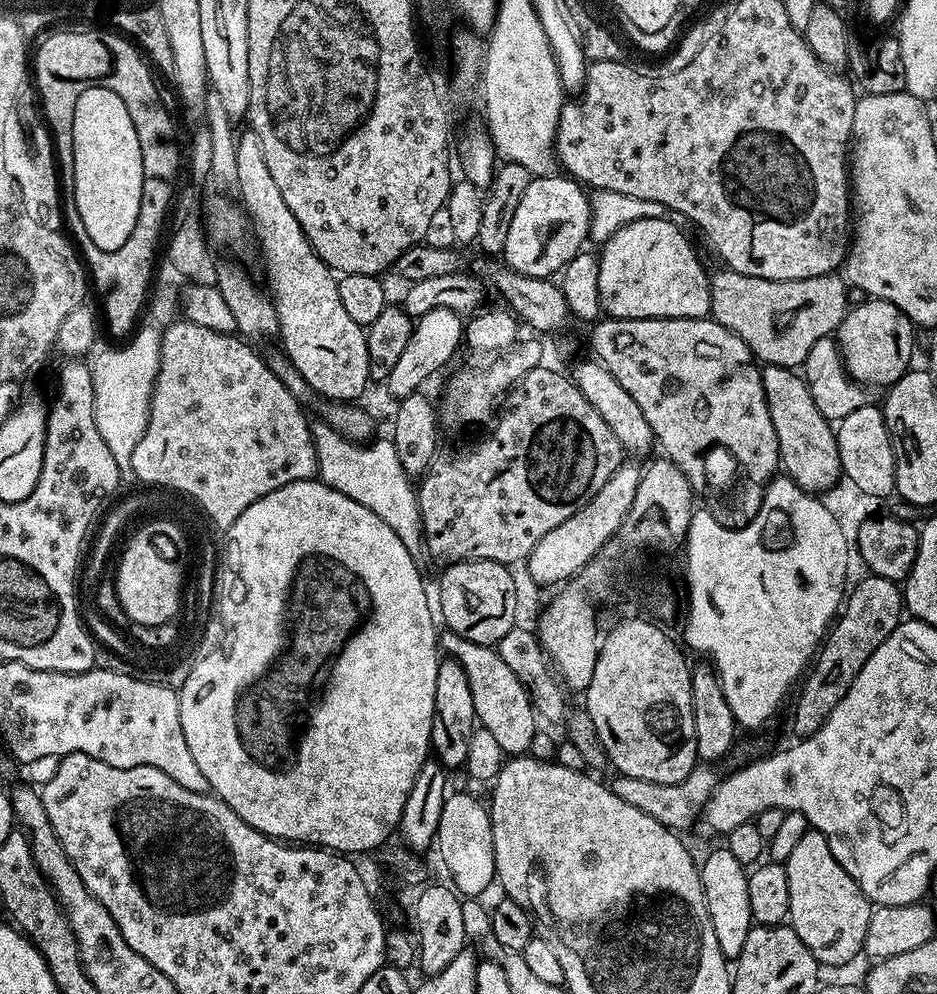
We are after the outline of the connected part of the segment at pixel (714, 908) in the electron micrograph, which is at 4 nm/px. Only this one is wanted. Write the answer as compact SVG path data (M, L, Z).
M727 846L716 848L704 864L699 865L700 881L706 898L706 910L710 910L710 923L714 925L714 935L718 938L718 946L724 959L732 962L742 954L742 946L746 946L746 934L754 927L750 914L750 890L748 889L748 872L734 854L730 854Z

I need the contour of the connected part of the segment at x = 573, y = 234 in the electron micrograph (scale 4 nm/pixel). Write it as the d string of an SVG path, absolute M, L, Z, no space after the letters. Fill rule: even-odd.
M556 175L533 176L526 194L522 194L522 202L518 202L518 210L514 210L502 259L518 274L555 277L581 253L588 240L592 217L589 193L571 176Z

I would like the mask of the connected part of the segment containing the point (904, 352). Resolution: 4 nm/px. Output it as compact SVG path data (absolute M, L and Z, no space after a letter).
M871 298L861 299L861 304L849 307L848 312L842 318L839 328L834 333L836 345L840 347L840 353L844 359L844 365L848 375L858 381L859 384L866 384L869 388L877 390L887 389L898 378L902 378L904 373L909 371L912 360L912 347L916 344L916 332L912 320L885 300L873 300Z

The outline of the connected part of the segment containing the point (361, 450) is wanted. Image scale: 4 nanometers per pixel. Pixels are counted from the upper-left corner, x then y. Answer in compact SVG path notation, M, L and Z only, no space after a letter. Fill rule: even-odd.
M321 420L312 424L312 439L315 442L317 475L321 483L330 489L338 490L340 494L345 494L354 502L358 502L360 506L365 506L372 514L377 514L378 518L390 526L398 538L401 538L403 546L409 551L410 556L417 563L421 563L425 559L426 549L421 526L419 495L413 486L411 477L408 477L405 470L402 469L397 448L392 444L391 439L379 440L378 438L367 444L348 440Z

